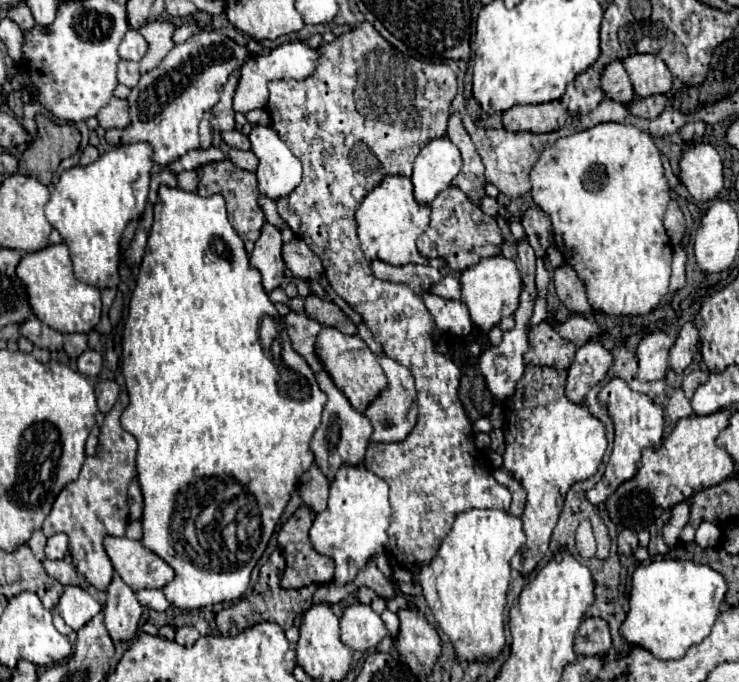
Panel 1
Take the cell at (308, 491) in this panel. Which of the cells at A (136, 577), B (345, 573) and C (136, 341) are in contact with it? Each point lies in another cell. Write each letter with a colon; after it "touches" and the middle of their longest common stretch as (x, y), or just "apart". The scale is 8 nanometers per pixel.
A: apart
B: touches (326, 501)
C: touches (303, 473)

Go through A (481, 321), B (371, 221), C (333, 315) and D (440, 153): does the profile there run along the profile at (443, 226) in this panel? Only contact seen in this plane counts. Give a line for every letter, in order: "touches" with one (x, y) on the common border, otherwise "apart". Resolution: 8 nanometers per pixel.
A: touches (478, 261)
B: touches (429, 214)
C: apart
D: touches (438, 194)

